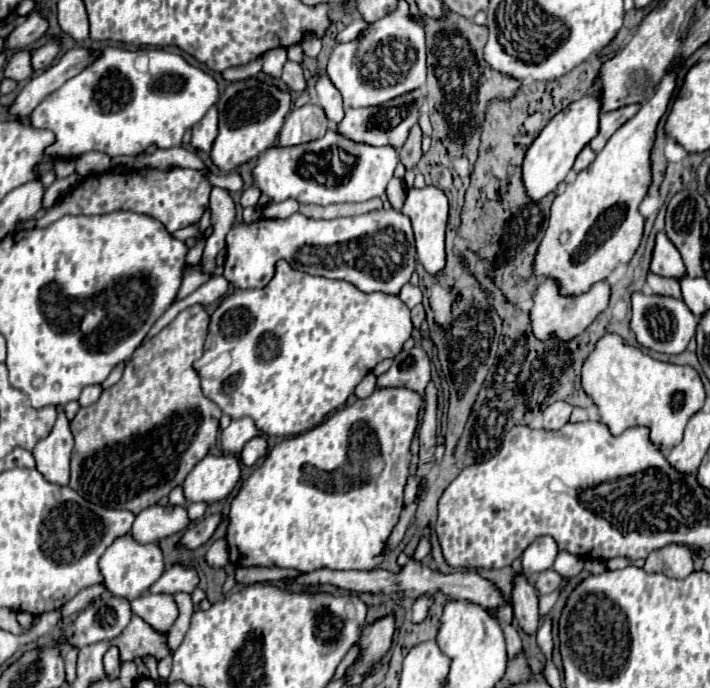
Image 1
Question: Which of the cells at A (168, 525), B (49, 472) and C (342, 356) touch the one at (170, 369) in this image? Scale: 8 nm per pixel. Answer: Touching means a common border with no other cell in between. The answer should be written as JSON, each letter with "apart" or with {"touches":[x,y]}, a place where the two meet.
{"A":{"touches":[146,507]},"B":{"touches":[71,452]},"C":{"touches":[203,350]}}

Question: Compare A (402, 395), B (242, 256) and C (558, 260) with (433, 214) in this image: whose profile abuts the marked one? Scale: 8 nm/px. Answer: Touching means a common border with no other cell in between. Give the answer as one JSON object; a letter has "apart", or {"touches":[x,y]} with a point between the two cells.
{"A":"apart","B":{"touches":[413,233]},"C":"apart"}

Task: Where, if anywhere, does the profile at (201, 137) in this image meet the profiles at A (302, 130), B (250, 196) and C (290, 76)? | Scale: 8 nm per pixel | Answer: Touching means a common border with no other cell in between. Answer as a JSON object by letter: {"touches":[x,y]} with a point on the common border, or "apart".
{"A":"apart","B":"apart","C":"apart"}

